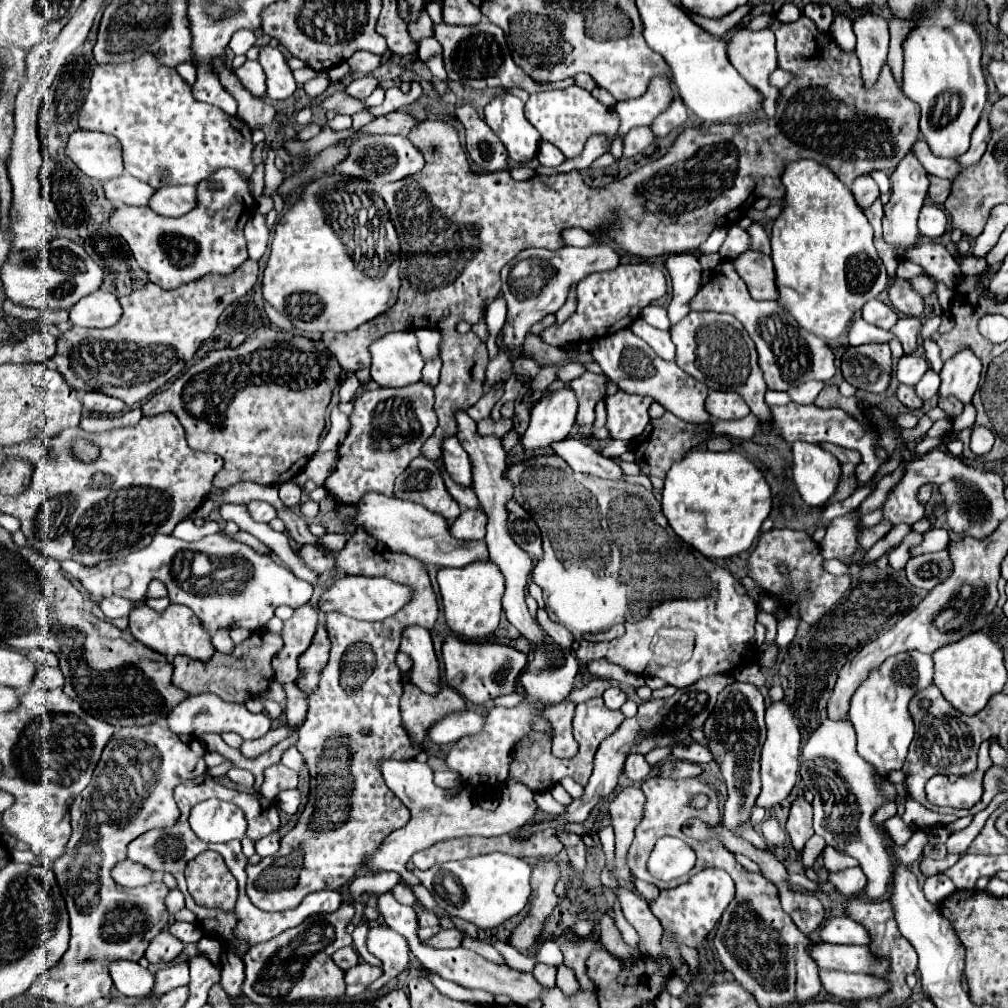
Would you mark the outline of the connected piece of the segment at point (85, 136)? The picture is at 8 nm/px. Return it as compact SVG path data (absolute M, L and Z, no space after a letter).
M77 129L69 135L65 155L91 179L107 181L123 175L121 147L111 135Z

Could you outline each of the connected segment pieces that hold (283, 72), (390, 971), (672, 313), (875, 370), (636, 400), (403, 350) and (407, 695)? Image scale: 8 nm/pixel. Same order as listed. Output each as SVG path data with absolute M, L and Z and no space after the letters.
M263 45L259 47L259 65L263 67L265 75L267 75L267 91L265 95L269 99L287 99L293 95L293 91L297 89L297 83L285 63L283 53L277 47L271 45Z
M381 925L371 927L369 937L367 937L367 949L371 955L381 959L383 969L385 969L383 977L379 977L368 986L369 992L378 992L381 985L385 985L389 979L397 977L409 965L409 943L407 943L407 939L389 927L381 927Z
M691 251L669 255L665 259L665 267L673 281L673 301L667 307L667 317L671 319L671 325L675 325L691 311L687 301L699 289L703 267L699 263L699 257Z
M885 343L849 347L841 357L841 371L847 383L861 391L881 393L891 379L891 351Z
M617 391L605 399L607 405L607 429L611 439L631 441L639 437L649 423L649 405L653 401L641 395L629 395L625 391Z
M413 331L387 333L371 347L371 377L381 387L405 387L421 379L423 357Z
M412 683L403 684L400 699L400 714L409 735L415 739L425 739L435 721L449 717L453 713L465 711L465 699L447 685L439 685L439 693L429 695Z

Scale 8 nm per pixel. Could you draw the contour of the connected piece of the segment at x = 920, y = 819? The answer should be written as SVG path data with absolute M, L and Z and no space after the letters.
M907 781L903 783L903 787L905 787L905 793L907 793L903 821L905 821L909 827L937 827L937 825L953 823L953 821L957 819L955 815L939 815L939 813L927 811L921 803L915 803L915 801L909 797L909 791L907 791Z

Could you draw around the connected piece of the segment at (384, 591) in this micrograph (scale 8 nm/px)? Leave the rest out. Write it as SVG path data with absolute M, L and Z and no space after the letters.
M343 577L333 583L331 589L327 589L321 599L319 599L319 609L325 613L337 611L353 619L363 619L363 621L383 621L397 611L405 607L405 603L411 601L413 587L407 587L403 583L395 583L387 577Z

